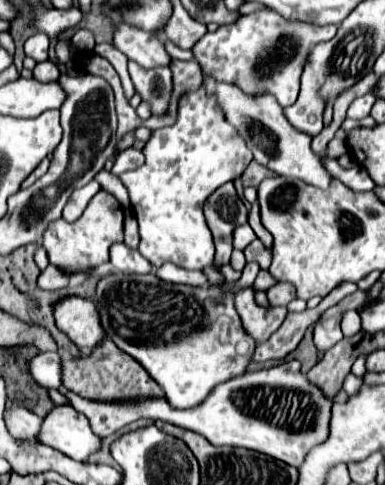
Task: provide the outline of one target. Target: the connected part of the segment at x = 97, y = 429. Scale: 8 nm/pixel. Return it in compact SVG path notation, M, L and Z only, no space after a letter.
M284 362L270 370L260 372L246 372L240 378L232 378L230 382L222 382L216 386L206 402L190 410L178 410L168 406L166 398L130 398L130 400L110 400L110 402L96 402L88 398L80 398L78 394L66 390L64 386L58 388L68 402L82 412L94 434L110 436L124 428L126 424L140 420L140 418L158 418L170 424L182 426L186 430L202 434L214 446L238 446L256 450L262 454L270 454L290 466L300 466L304 456L310 452L312 446L322 444L328 438L328 424L330 424L330 408L332 402L326 398L318 386L310 384L306 376L300 374L300 362Z

